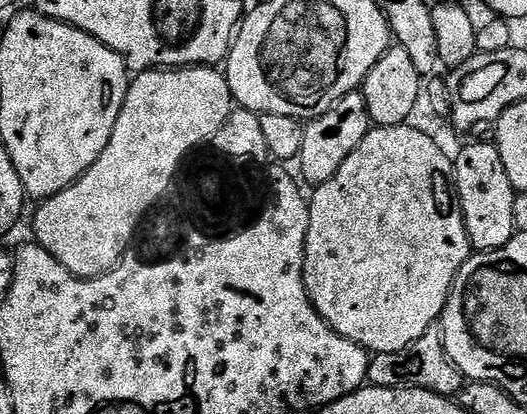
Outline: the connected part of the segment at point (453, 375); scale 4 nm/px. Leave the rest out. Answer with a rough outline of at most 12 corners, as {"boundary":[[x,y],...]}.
{"boundary":[[435,327],[401,351],[374,354],[376,389],[450,398],[465,384]]}

